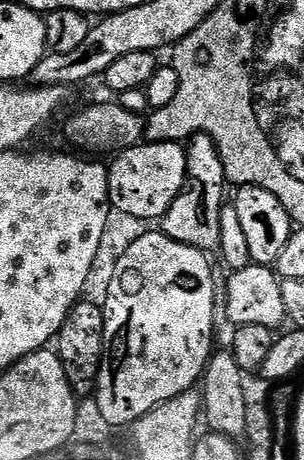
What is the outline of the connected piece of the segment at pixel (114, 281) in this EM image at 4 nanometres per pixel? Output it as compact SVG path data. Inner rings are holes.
M150 229L145 236L130 246L129 249L113 264L113 276L109 279L109 288L105 291L105 356L101 362L101 372L95 392L97 399L97 411L101 414L101 419L105 423L110 423L113 427L125 427L137 422L151 409L179 397L184 391L192 391L198 386L199 380L204 376L205 368L209 366L209 357L215 351L215 336L213 325L215 322L215 310L213 311L213 267L209 264L210 256L206 252L183 245L171 237L167 237L160 230Z

